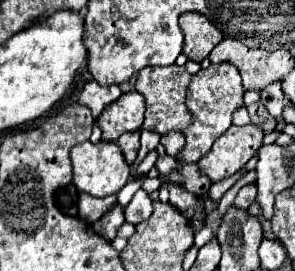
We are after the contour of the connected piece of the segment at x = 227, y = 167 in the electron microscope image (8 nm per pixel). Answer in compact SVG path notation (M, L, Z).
M256 124L230 126L216 138L212 150L198 160L200 170L212 180L222 180L236 174L244 164L256 156L264 140L264 130Z

